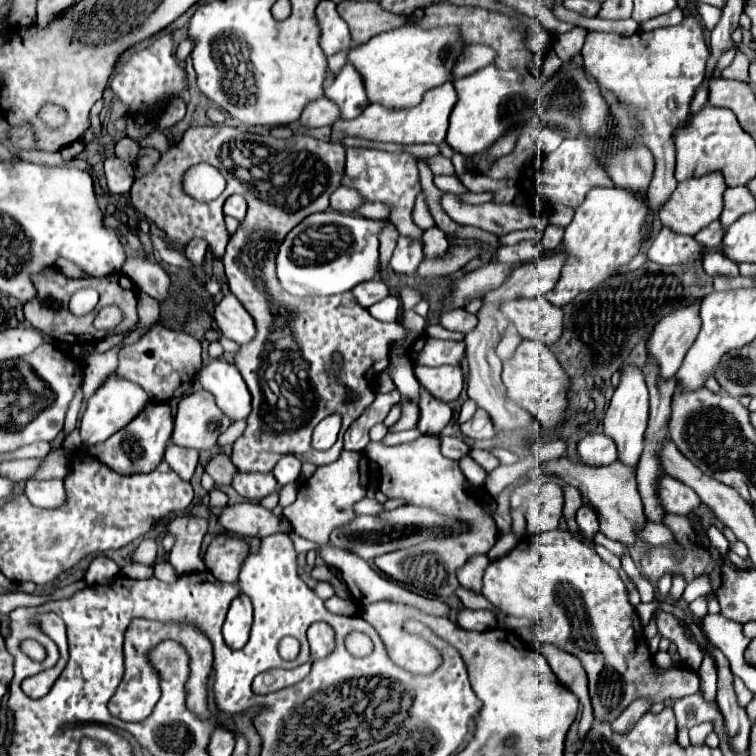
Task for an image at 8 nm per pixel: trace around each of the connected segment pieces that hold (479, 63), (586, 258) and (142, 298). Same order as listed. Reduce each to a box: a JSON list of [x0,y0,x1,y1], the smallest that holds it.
[[452,44,494,80],[546,188,646,306],[136,292,160,328]]

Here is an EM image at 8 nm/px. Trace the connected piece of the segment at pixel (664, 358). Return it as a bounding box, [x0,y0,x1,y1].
[646,302,700,380]

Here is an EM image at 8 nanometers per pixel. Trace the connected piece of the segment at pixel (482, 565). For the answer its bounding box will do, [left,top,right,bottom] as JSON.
[458,556,490,594]

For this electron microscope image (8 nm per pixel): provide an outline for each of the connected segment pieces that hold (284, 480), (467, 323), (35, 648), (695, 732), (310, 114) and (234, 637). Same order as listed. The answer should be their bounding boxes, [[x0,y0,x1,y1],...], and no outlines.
[[274,456,300,486],[440,308,476,334],[21,640,44,660],[689,722,712,744],[300,98,340,128],[222,596,253,650]]

